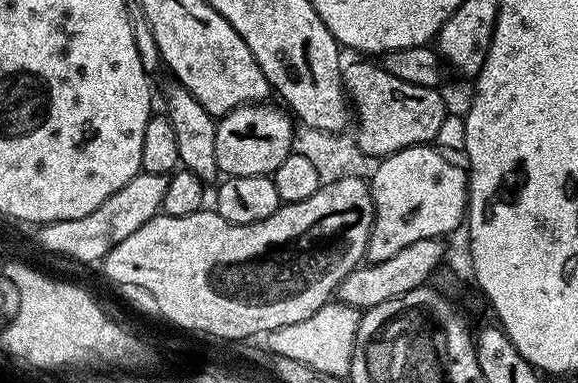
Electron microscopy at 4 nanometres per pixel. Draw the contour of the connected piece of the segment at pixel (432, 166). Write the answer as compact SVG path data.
M433 145L408 147L384 156L373 171L373 227L365 259L369 263L387 261L399 249L407 249L414 241L441 239L467 219L469 181L464 166L456 167L444 150Z

